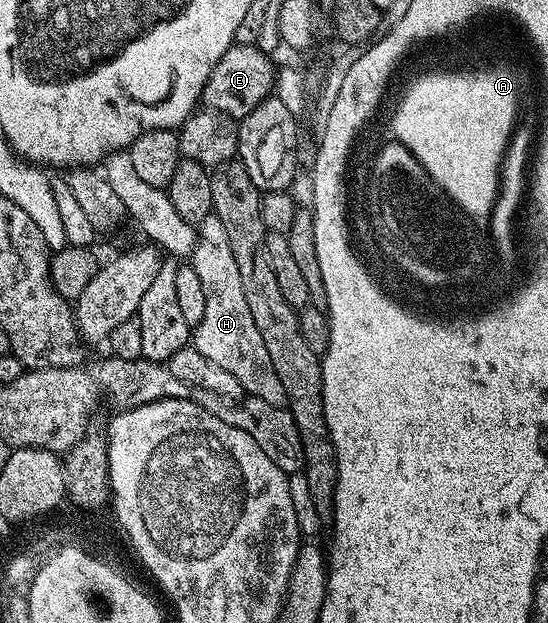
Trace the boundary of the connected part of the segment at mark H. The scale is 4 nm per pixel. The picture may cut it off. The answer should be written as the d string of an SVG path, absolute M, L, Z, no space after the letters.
M221 231L202 233L194 245L192 264L200 283L204 283L204 319L192 329L192 344L204 359L212 359L216 367L229 371L240 382L243 394L264 399L264 403L286 405L286 392L268 359L268 350L264 348L264 339L256 322L252 320L252 311L248 311L248 299L244 299L244 283L240 283L240 271L236 259L232 259L232 247L228 235Z

